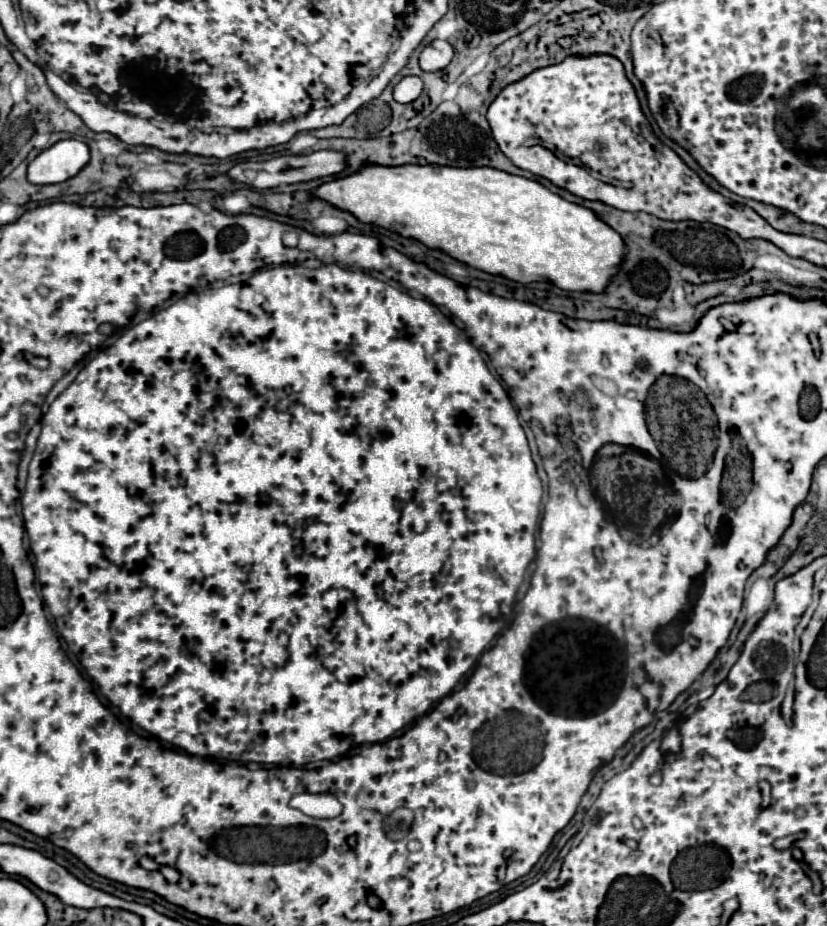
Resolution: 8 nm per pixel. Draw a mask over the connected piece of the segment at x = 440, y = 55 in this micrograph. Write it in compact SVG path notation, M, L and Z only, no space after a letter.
M434 40L420 52L420 68L424 72L436 72L450 64L454 56L452 46L446 40Z

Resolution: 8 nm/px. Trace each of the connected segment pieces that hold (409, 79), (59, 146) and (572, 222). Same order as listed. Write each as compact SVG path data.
M404 76L396 86L394 86L394 100L408 104L414 102L422 92L422 80L418 76Z
M60 140L48 150L40 152L28 164L28 182L32 184L60 184L74 178L90 160L90 150L82 140Z
M364 164L358 172L320 184L314 192L338 210L354 214L364 224L374 224L396 232L404 238L414 238L432 250L442 250L454 260L460 260L482 272L504 276L514 282L552 282L568 292L604 290L608 278L616 274L624 254L624 242L616 230L604 226L596 214L584 206L566 202L552 194L536 180L514 176L496 168L452 168L452 166L378 166Z

